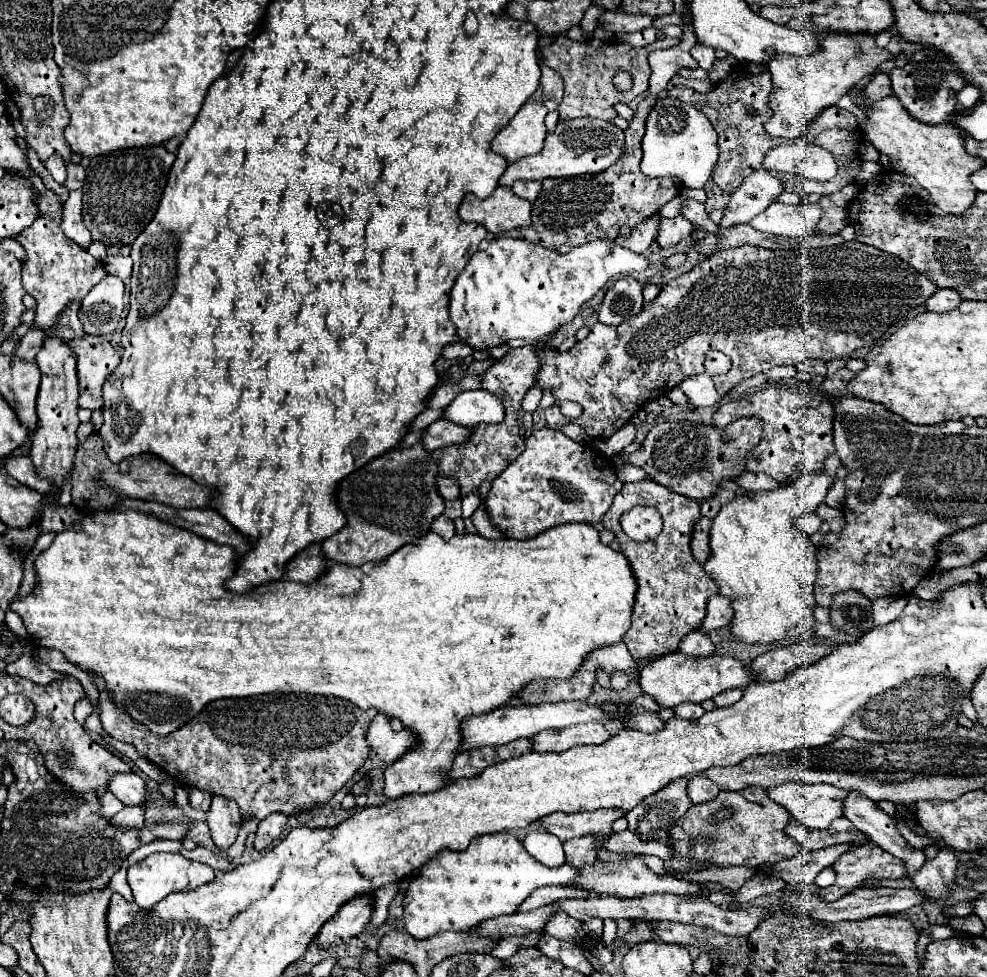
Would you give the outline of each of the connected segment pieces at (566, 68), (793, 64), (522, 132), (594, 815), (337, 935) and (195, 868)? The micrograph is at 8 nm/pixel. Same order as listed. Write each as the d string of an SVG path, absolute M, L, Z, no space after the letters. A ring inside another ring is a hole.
M556 34L554 42L542 48L542 62L558 72L564 80L564 98L558 108L560 118L600 118L606 122L614 122L618 112L614 110L614 104L624 102L630 104L636 96L644 94L648 90L648 78L650 78L650 66L648 66L648 54L652 50L664 50L680 44L680 38L658 38L650 46L634 48L622 42L602 42L596 38L590 38L586 42L574 42L566 34ZM622 68L634 76L634 88L632 92L620 94L612 86L614 72Z
M814 32L818 50L810 56L774 56L768 64L772 74L772 94L770 106L774 116L764 124L770 136L782 138L798 138L804 136L808 124L820 114L824 108L838 102L842 94L846 94L852 86L856 86L862 78L872 74L882 62L892 58L892 54L884 48L876 46L876 36L868 38L868 32Z
M526 102L526 106L516 112L508 126L496 134L490 148L496 154L508 158L508 162L516 162L530 154L538 154L546 138L546 114L548 108L544 104Z
M606 808L606 810L594 810L584 814L548 814L540 818L540 826L558 836L560 840L570 840L576 836L588 836L588 834L612 834L612 822L616 818L624 816L618 808Z
M364 894L360 898L352 898L352 902L346 902L340 912L328 920L320 934L316 936L316 944L320 950L328 950L338 944L346 944L352 936L358 936L362 928L370 922L372 916L372 894Z
M156 852L146 856L142 862L136 862L134 866L128 868L128 884L134 894L134 902L148 910L162 898L166 898L172 892L186 892L186 890L196 890L198 886L212 882L214 870L206 864L194 862L184 858L182 854L170 854L170 852Z

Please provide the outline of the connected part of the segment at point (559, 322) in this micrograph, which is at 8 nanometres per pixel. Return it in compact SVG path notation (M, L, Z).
M496 238L490 242L490 250L478 250L464 272L456 278L456 284L450 292L450 322L454 324L458 338L472 348L494 348L506 344L512 338L536 342L538 338L570 324L580 312L582 304L588 302L602 286L606 286L608 280L622 274L626 276L632 272L642 272L646 268L648 262L644 260L644 256L624 250L622 246L616 246L606 238L586 242L584 246L574 248L570 254L558 254L556 250L536 246L524 238Z

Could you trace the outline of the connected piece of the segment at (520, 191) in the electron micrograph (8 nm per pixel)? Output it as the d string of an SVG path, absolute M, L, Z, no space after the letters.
M514 182L512 184L514 194L518 194L520 198L526 198L530 202L534 202L542 190L542 182Z

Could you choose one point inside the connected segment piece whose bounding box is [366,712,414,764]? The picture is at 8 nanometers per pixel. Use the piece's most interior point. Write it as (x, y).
(389, 745)

